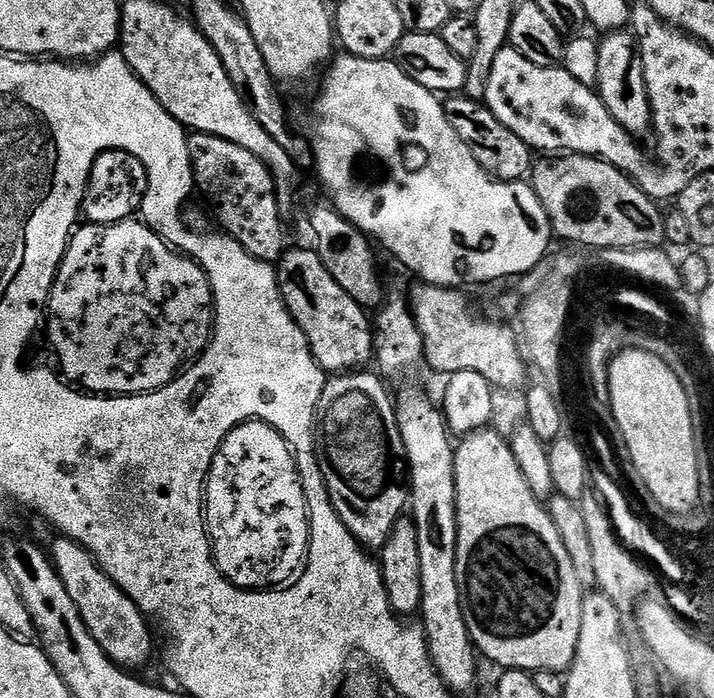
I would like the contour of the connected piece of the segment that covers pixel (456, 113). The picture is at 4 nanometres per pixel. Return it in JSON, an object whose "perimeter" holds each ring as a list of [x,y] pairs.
{"perimeter":[[[456,94],[445,99],[443,105],[450,126],[454,128],[458,138],[464,140],[464,145],[472,151],[472,157],[476,159],[478,166],[482,166],[485,174],[501,182],[520,182],[529,175],[534,163],[533,153],[514,134],[514,130],[506,130],[506,126],[498,122],[487,104]]]}

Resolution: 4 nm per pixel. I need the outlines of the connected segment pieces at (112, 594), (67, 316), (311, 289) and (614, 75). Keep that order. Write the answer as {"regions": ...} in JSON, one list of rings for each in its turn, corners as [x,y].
{"regions":[[[[57,535],[55,539],[52,545],[47,545],[46,551],[94,642],[98,642],[113,664],[125,670],[142,667],[152,656],[152,632],[140,607],[100,569],[96,559],[82,545],[68,536]]],[[[139,219],[123,220],[120,224],[85,223],[73,231],[72,239],[68,241],[68,248],[64,251],[64,261],[60,263],[60,269],[56,271],[56,281],[52,284],[52,294],[48,297],[47,324],[48,332],[52,335],[52,344],[56,347],[56,356],[60,359],[59,371],[65,377],[68,375],[73,380],[69,380],[73,385],[89,393],[107,394],[109,397],[154,394],[159,388],[165,388],[167,384],[171,384],[180,375],[185,365],[193,358],[199,357],[200,353],[208,347],[209,339],[214,331],[212,288],[208,285],[208,275],[197,266],[194,260],[169,248],[161,236],[154,234],[148,229],[147,224]]],[[[289,247],[279,262],[276,281],[280,283],[280,293],[290,310],[290,314],[306,334],[313,358],[318,362],[318,366],[324,369],[325,373],[347,374],[367,369],[373,363],[374,324],[369,313],[361,304],[354,302],[354,298],[350,298],[350,294],[346,294],[346,290],[342,290],[342,286],[338,286],[338,282],[334,282],[330,270],[326,270],[326,266],[322,266],[322,258],[315,250],[311,247]]],[[[631,31],[609,32],[599,41],[598,78],[596,84],[600,101],[610,110],[610,114],[633,138],[641,138],[653,131],[652,103],[648,97],[648,87],[644,77],[644,57],[641,45]]]]}

